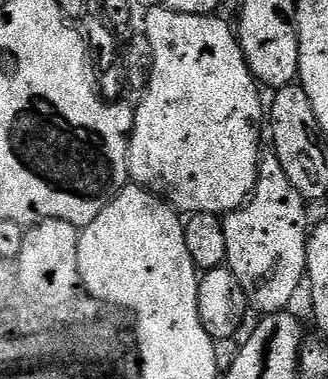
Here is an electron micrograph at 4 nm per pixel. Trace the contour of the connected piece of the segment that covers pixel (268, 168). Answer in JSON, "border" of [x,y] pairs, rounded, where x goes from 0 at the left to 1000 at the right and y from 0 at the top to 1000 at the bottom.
{"border":[[[832,401],[796,409],[787,480],[762,530],[710,565],[677,575],[689,702],[732,739],[750,794],[790,818],[790,831],[841,828],[875,815],[933,731],[936,525],[878,475],[854,422]]]}

